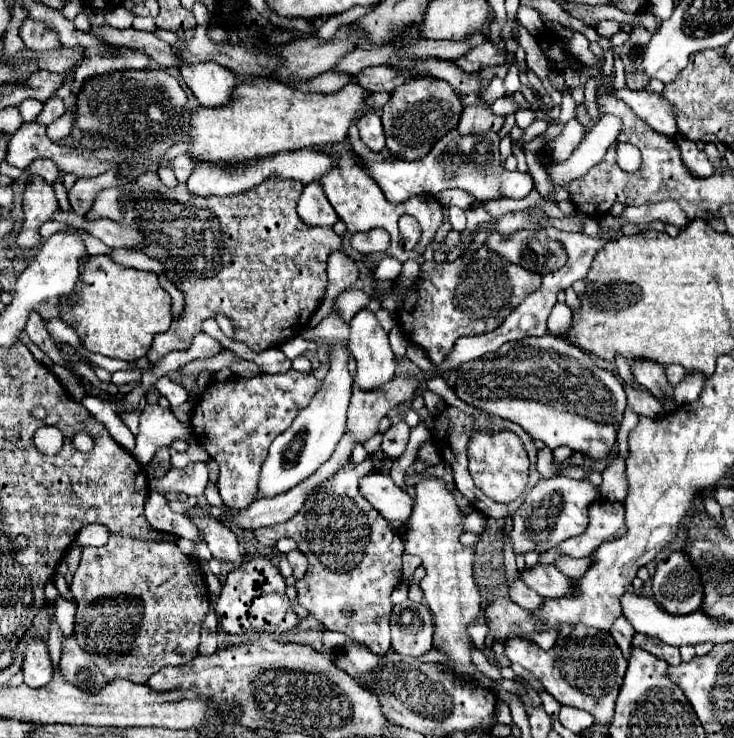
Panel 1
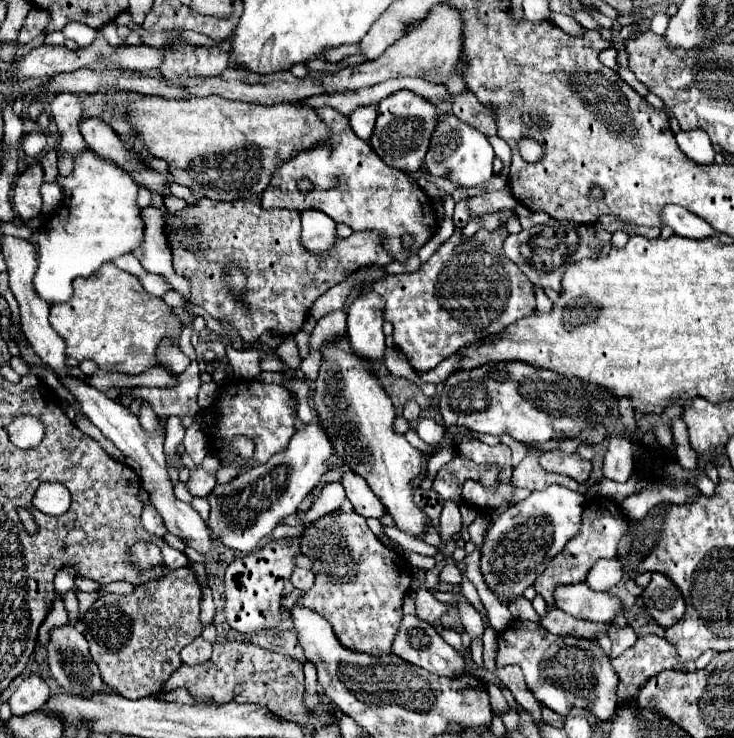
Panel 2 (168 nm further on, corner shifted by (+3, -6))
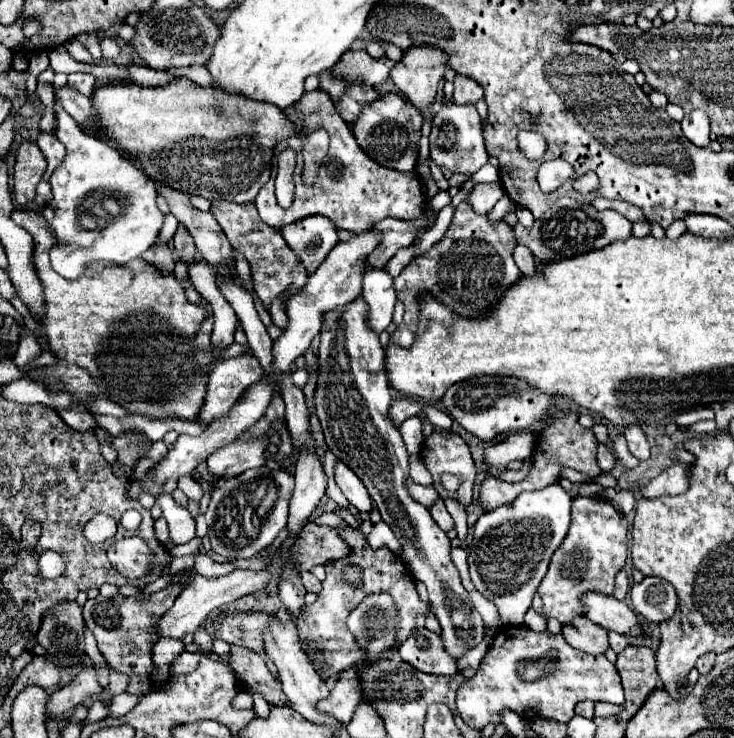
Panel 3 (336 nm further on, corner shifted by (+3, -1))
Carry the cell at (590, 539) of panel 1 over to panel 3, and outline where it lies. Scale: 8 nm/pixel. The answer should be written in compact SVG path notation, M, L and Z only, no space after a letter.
M574 496L572 500L572 524L568 538L560 544L560 550L552 556L548 574L544 576L538 594L544 602L548 618L556 618L562 624L572 624L574 618L584 614L582 596L588 592L600 592L612 596L614 578L624 568L628 556L628 520L618 514L606 498Z

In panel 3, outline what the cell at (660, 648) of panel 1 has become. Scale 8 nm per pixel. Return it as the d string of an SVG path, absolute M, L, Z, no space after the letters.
M628 646L618 654L616 668L626 692L626 704L617 717L627 722L658 686L656 654L644 646Z

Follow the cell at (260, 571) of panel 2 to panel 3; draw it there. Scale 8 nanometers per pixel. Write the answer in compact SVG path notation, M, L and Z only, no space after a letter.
M306 522L300 538L288 548L288 556L294 556L302 570L342 560L348 554L350 546L332 528L316 526L314 522Z

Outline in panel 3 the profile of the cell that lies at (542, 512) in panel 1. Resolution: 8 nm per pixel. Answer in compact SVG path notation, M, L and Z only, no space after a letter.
M552 484L544 490L518 494L514 502L484 512L478 518L468 552L470 578L474 588L498 608L500 620L506 626L524 624L524 614L546 576L550 556L568 532L570 506L572 496L560 484Z

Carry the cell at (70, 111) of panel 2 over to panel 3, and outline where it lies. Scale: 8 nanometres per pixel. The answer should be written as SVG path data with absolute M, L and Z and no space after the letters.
M76 72L76 74L68 74L68 82L84 96L90 96L94 86L96 86L96 78L92 74L82 74L82 72Z

